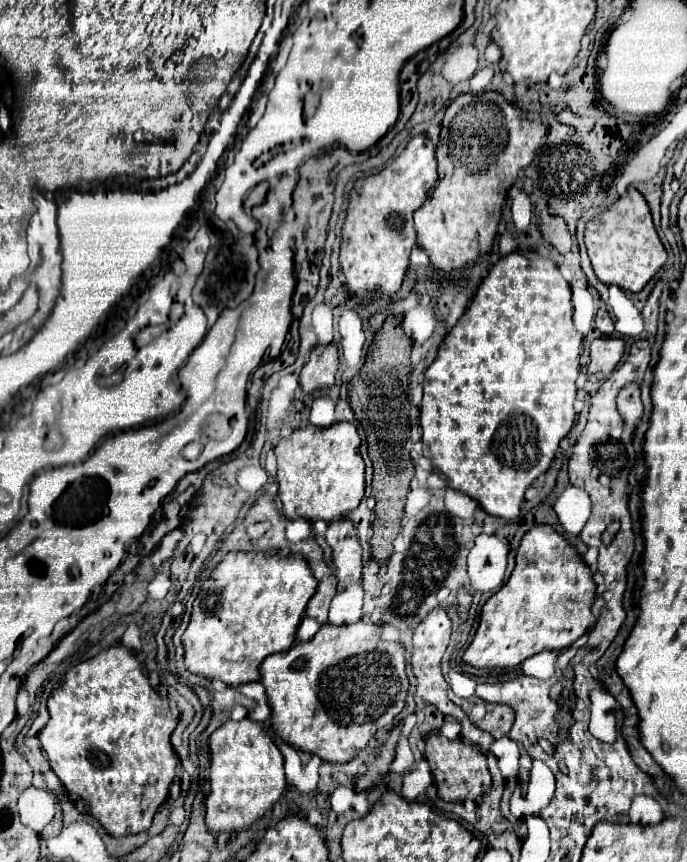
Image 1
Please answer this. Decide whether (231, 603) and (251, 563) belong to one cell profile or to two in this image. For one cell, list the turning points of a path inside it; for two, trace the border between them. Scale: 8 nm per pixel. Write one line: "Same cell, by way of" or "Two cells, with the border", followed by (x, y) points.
Same cell, by way of (237, 604)

